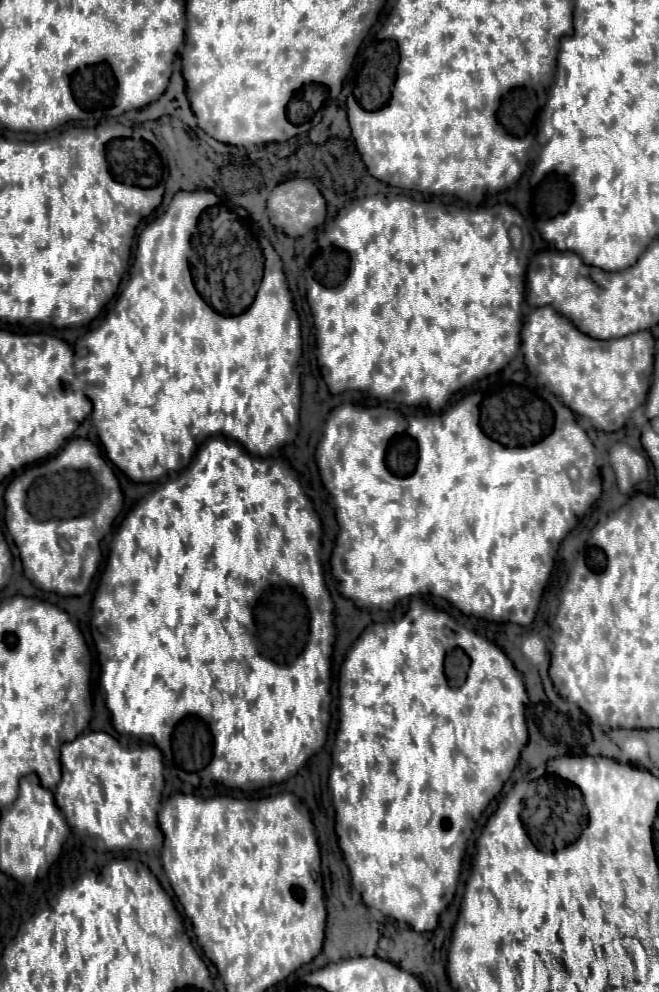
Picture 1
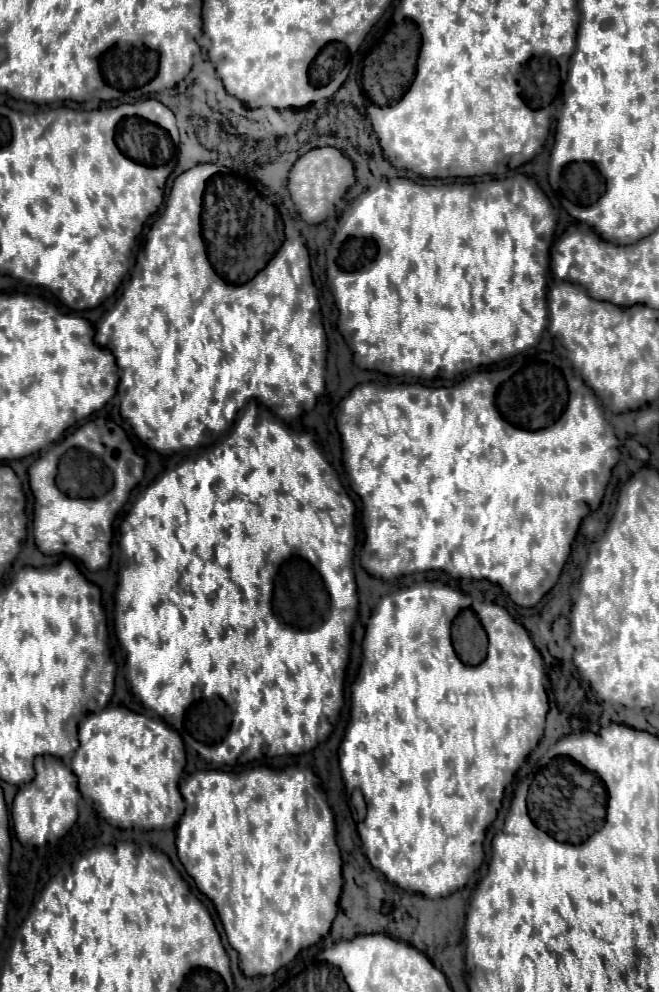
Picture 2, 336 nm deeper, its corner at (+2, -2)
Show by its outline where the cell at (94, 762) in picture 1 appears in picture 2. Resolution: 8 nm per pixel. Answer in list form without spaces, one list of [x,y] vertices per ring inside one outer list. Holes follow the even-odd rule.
[[[109,705],[103,709],[103,711],[97,711],[97,713],[89,713],[81,725],[79,725],[79,749],[75,751],[73,759],[71,759],[71,771],[75,773],[75,777],[79,777],[79,793],[83,797],[89,797],[93,801],[93,807],[95,811],[107,819],[113,827],[119,827],[119,829],[133,829],[133,827],[139,827],[143,831],[151,831],[151,829],[163,829],[163,827],[175,827],[179,817],[183,815],[185,811],[185,801],[179,793],[179,775],[185,767],[185,749],[183,749],[183,741],[181,737],[177,735],[177,731],[173,731],[165,721],[161,719],[155,719],[155,717],[147,717],[147,715],[139,715],[139,713],[133,713],[129,709],[123,709],[123,706]]]

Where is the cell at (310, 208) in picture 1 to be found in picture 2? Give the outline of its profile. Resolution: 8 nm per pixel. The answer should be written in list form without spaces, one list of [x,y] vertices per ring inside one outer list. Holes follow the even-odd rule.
[[[323,147],[323,149],[311,149],[295,161],[289,173],[287,189],[301,219],[305,223],[321,223],[335,209],[335,201],[341,199],[353,183],[355,183],[355,173],[351,161],[341,151],[333,147]]]

